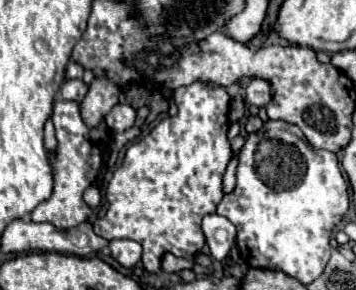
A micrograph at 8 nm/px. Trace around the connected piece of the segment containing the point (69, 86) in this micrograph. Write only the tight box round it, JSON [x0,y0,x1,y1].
[61,79,89,101]

